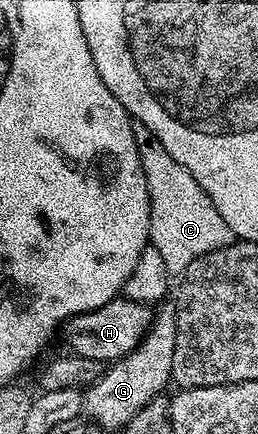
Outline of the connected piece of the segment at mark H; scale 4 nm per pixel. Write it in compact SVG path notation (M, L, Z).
M117 297L109 304L84 314L68 318L65 323L70 353L77 357L89 357L104 364L118 360L139 347L139 342L147 335L151 326L153 310L150 305L135 302L131 298Z

